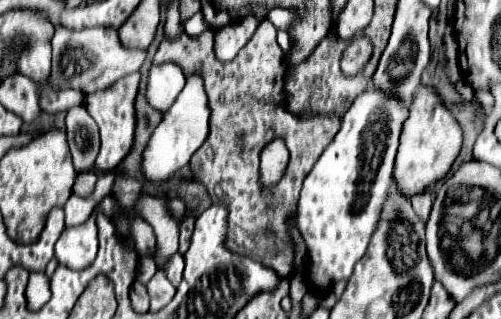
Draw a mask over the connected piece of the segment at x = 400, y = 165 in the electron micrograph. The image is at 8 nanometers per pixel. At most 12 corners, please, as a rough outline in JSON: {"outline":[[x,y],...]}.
{"outline":[[432,86],[418,88],[394,178],[406,196],[444,178],[462,128]]}

